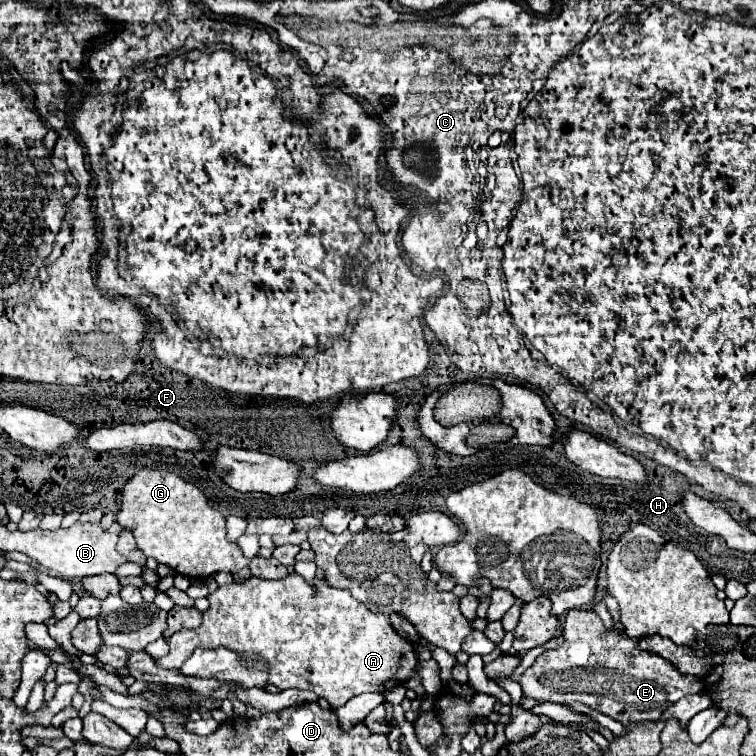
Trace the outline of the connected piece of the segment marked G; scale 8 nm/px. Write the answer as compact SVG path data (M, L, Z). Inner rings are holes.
M141 468L127 480L121 492L119 524L133 532L139 550L159 564L173 568L189 578L211 578L217 572L239 572L249 566L249 558L237 542L225 538L225 516L211 508L197 486L153 468Z

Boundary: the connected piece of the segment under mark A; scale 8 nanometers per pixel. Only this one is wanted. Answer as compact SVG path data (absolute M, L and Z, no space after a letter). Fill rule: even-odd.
M291 572L283 580L263 580L251 576L245 582L231 582L219 586L209 596L209 608L203 612L203 624L195 630L183 630L173 634L169 638L169 646L169 654L155 660L159 668L179 670L179 664L183 664L183 660L195 648L223 646L233 650L243 664L263 660L269 668L269 682L279 690L313 690L317 696L325 698L333 710L349 702L353 696L365 692L387 692L393 686L399 686L405 680L409 680L413 674L421 678L421 684L427 690L427 694L437 694L443 686L439 678L437 660L419 660L415 646L391 626L387 614L373 614L365 604L357 602L347 590L335 590L327 586L325 580L315 580L315 584L307 584L295 572Z

